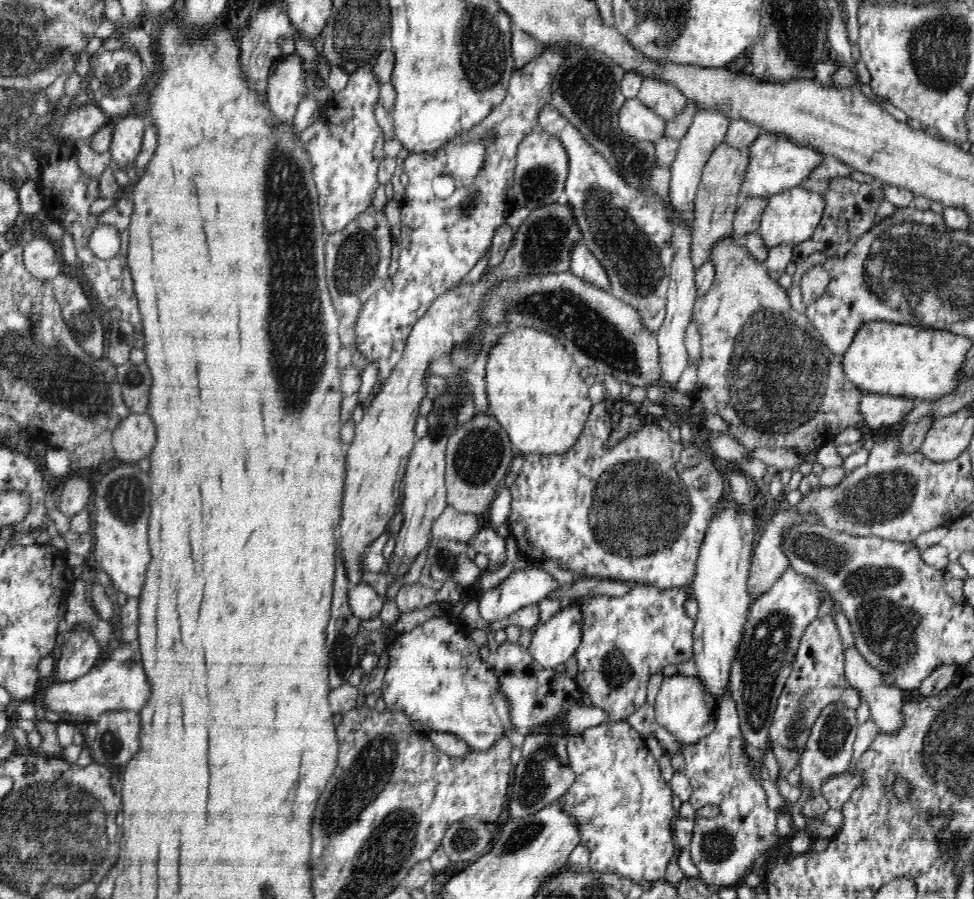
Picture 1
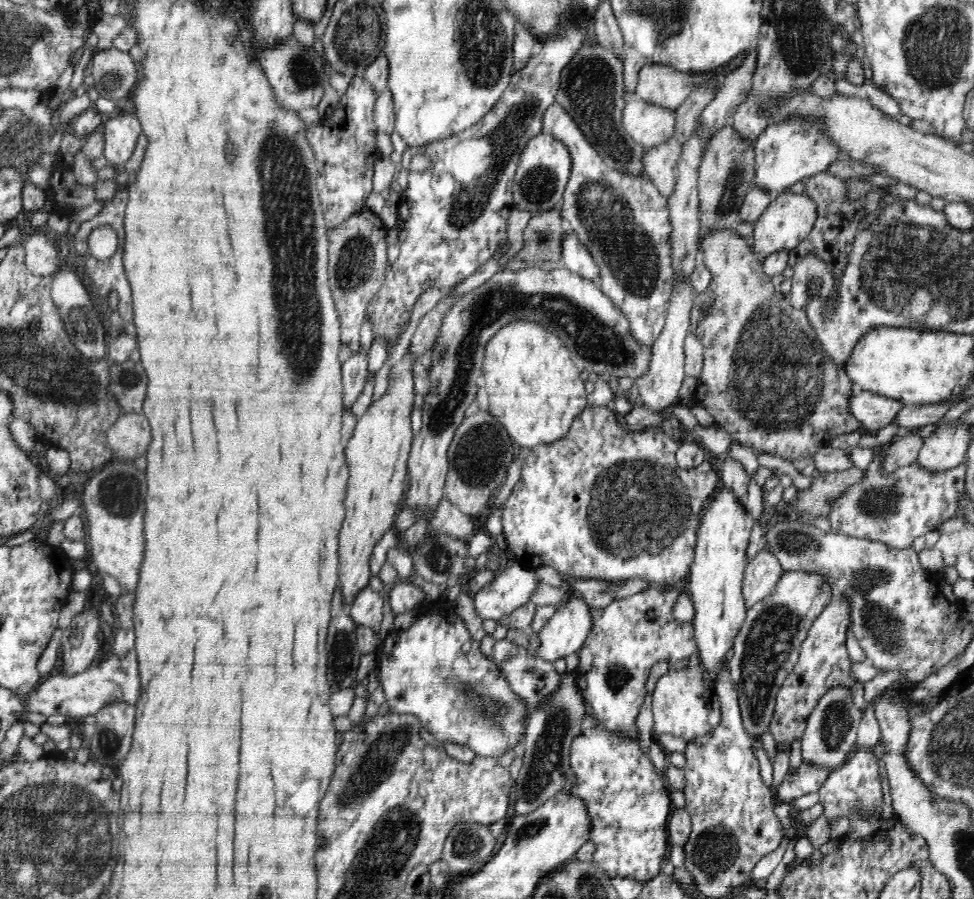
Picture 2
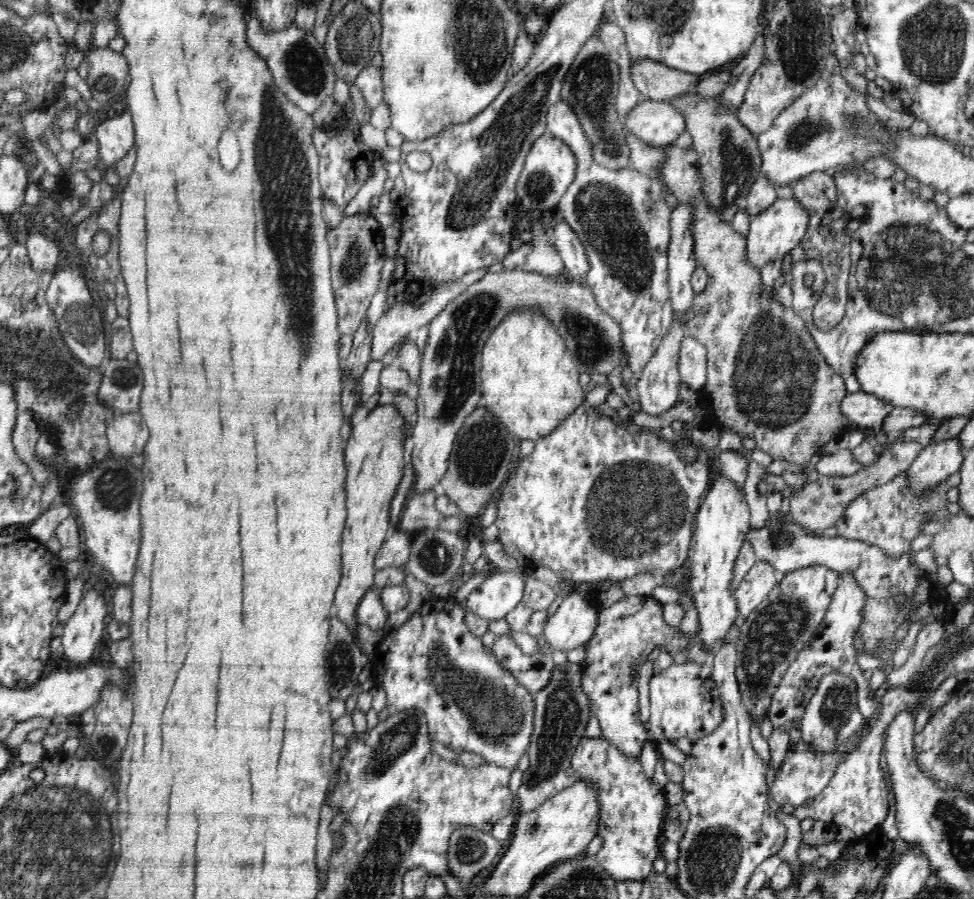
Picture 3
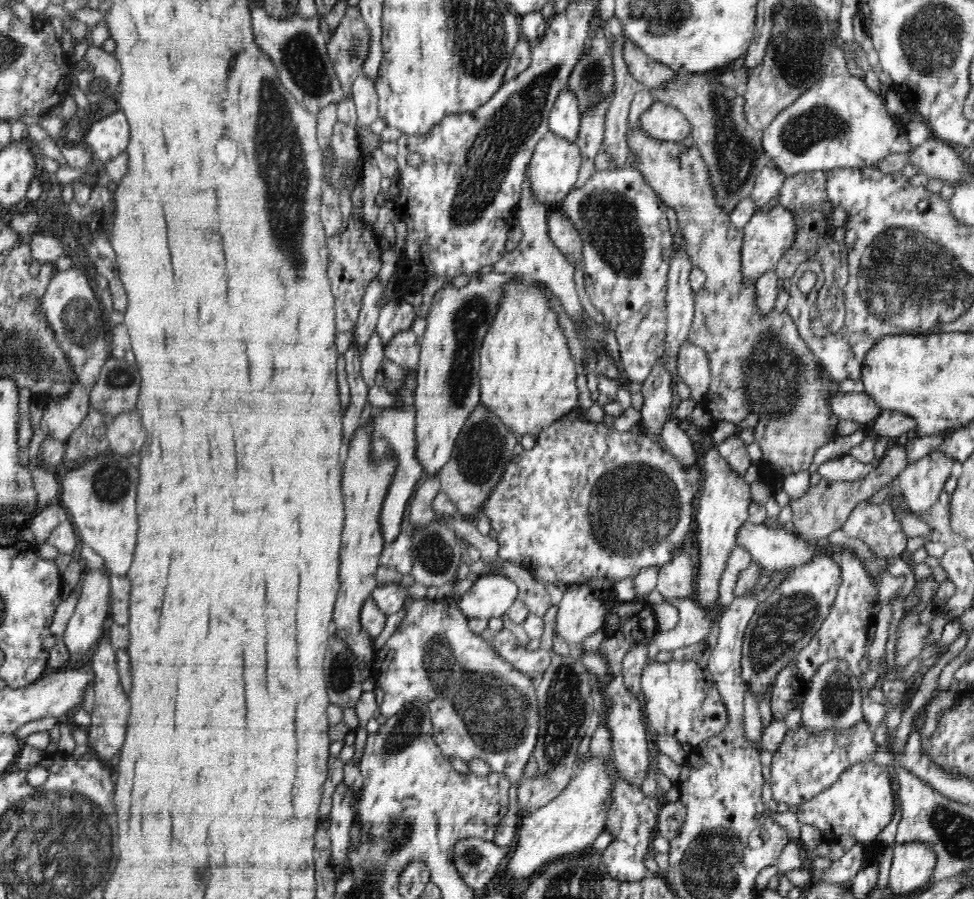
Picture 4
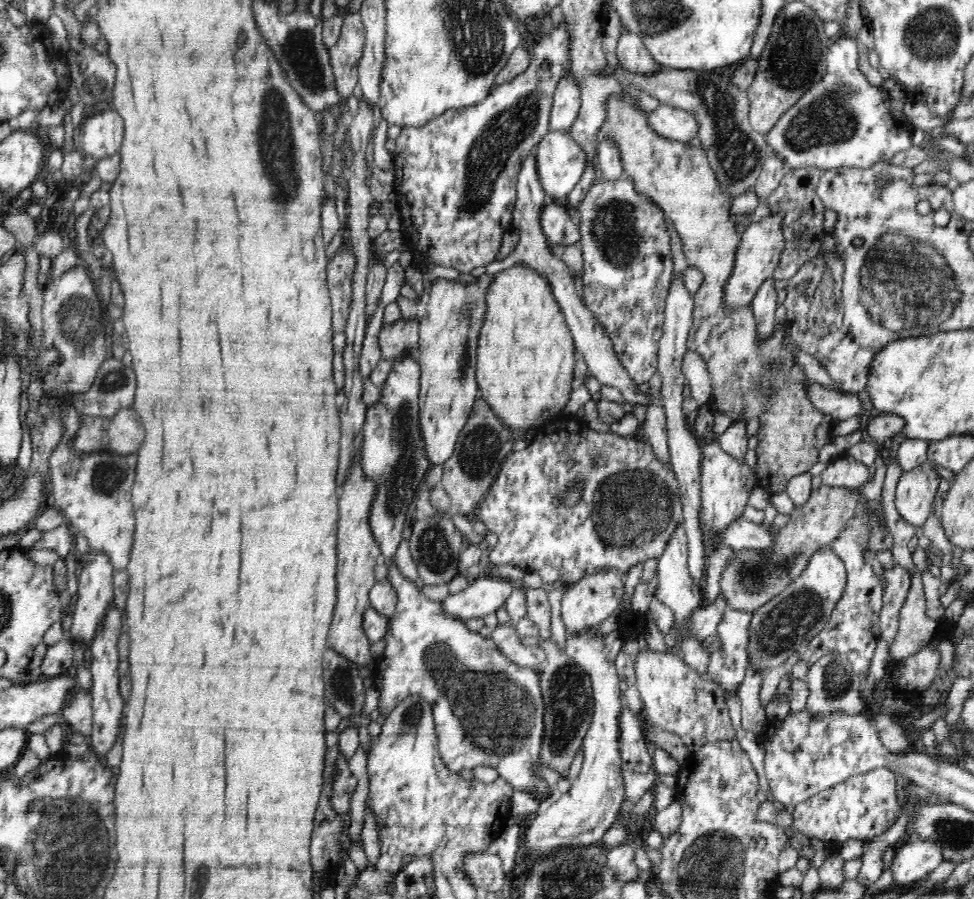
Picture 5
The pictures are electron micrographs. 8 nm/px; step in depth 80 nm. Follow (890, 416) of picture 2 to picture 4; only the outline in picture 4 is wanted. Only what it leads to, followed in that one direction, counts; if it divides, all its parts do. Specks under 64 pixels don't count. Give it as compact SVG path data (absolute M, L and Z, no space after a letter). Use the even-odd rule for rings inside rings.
M865 392L836 393L829 398L829 408L840 419L854 420L861 426L875 421L875 418L883 411L871 396Z

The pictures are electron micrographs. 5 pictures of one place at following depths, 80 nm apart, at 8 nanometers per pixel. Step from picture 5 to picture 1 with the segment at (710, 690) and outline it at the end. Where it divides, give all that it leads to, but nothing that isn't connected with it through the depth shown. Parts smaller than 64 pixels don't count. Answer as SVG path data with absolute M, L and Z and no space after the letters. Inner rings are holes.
M675 673L662 681L656 700L653 702L655 718L659 726L673 734L685 746L692 746L700 738L708 736L714 728L719 714L719 701L714 699L698 676L682 676Z

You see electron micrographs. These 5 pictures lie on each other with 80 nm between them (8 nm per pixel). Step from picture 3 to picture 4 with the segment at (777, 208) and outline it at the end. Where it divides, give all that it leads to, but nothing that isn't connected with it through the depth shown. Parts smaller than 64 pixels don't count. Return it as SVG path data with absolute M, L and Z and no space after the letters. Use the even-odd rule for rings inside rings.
M779 204L765 213L755 212L743 228L741 246L741 278L743 282L755 284L756 280L770 269L774 269L782 255L788 250L795 239L795 216L792 211Z

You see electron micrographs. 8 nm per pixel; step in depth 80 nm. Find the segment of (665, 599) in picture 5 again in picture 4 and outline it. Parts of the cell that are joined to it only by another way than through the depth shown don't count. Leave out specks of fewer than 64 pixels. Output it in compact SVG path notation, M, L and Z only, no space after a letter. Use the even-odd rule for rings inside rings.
M686 541L674 560L659 568L656 590L664 598L689 598L695 600L695 580L692 544Z

